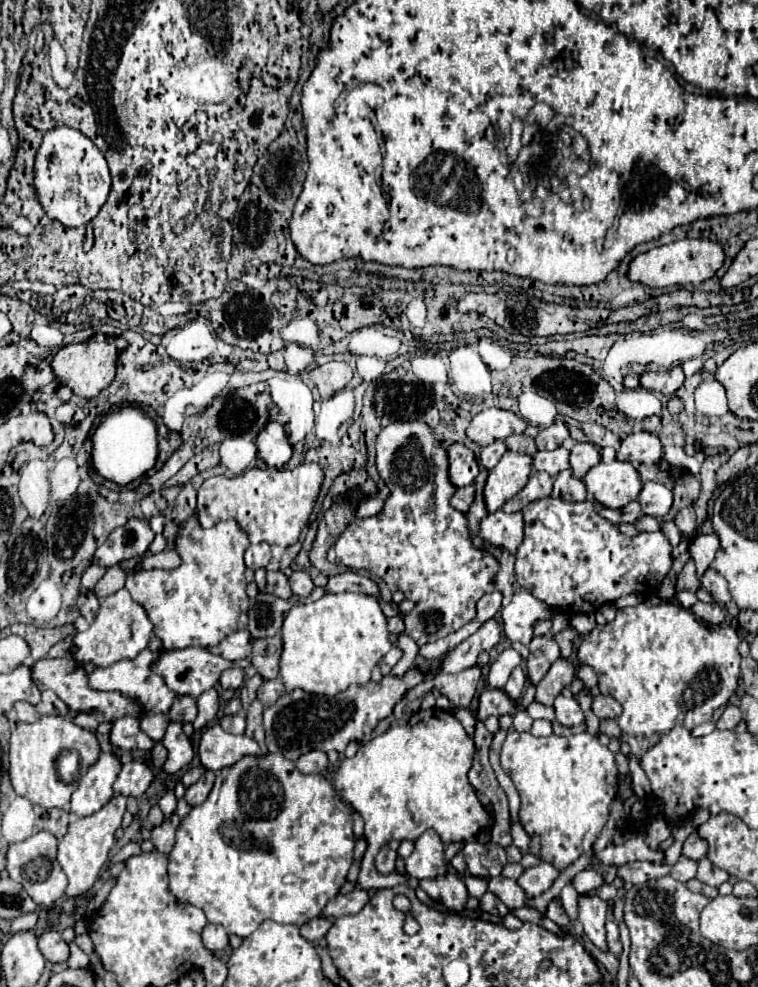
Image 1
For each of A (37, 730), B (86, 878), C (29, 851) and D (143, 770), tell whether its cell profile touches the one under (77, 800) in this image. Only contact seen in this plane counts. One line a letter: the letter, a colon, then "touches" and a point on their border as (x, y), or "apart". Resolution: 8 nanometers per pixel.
A: touches (81, 778)
B: touches (96, 811)
C: apart
D: touches (117, 776)

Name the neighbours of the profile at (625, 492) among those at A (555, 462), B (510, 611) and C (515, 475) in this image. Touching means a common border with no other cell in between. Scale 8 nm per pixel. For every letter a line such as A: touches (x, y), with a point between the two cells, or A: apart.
A: apart
B: apart
C: apart

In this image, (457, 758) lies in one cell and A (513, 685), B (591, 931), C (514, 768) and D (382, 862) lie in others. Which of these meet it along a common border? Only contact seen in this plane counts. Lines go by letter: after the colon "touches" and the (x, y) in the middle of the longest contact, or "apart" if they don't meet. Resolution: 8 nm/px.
A: apart
B: apart
C: apart
D: touches (374, 863)

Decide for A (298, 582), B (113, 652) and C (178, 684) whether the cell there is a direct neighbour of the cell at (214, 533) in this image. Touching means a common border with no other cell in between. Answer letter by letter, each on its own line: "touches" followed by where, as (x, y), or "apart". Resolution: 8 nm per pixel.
A: apart
B: touches (142, 608)
C: touches (186, 646)

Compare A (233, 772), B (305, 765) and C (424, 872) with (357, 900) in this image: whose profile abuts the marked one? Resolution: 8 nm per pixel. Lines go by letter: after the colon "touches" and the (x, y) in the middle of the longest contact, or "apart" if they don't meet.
A: touches (326, 904)
B: apart
C: apart

